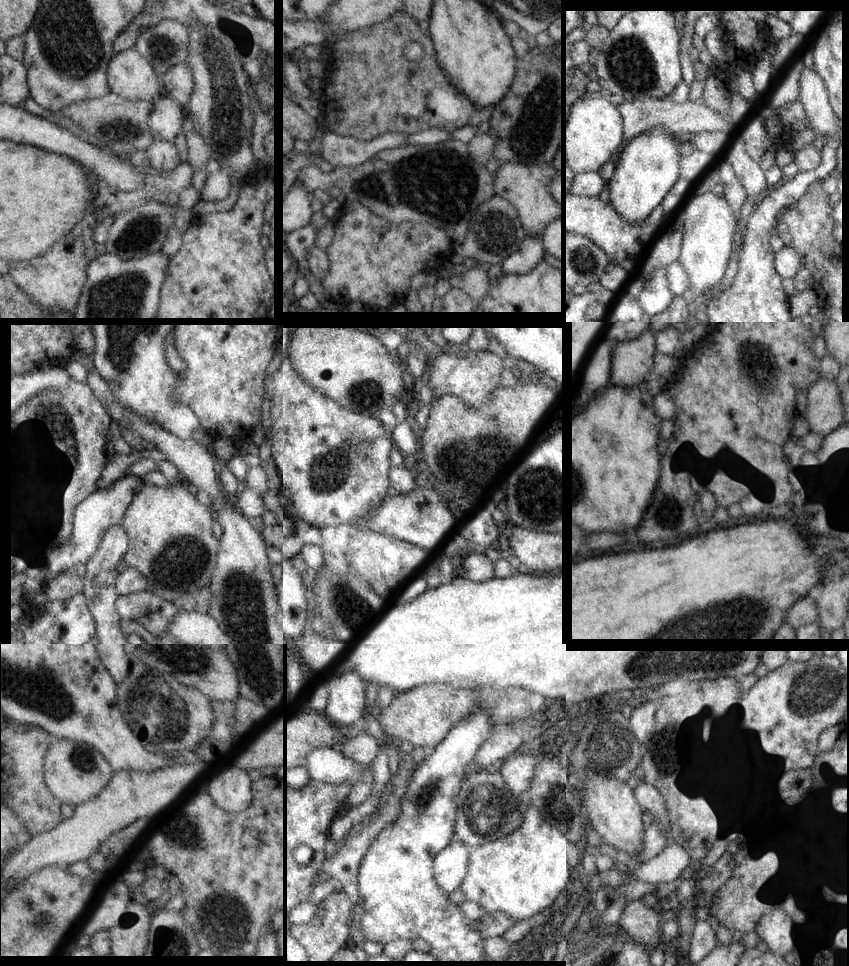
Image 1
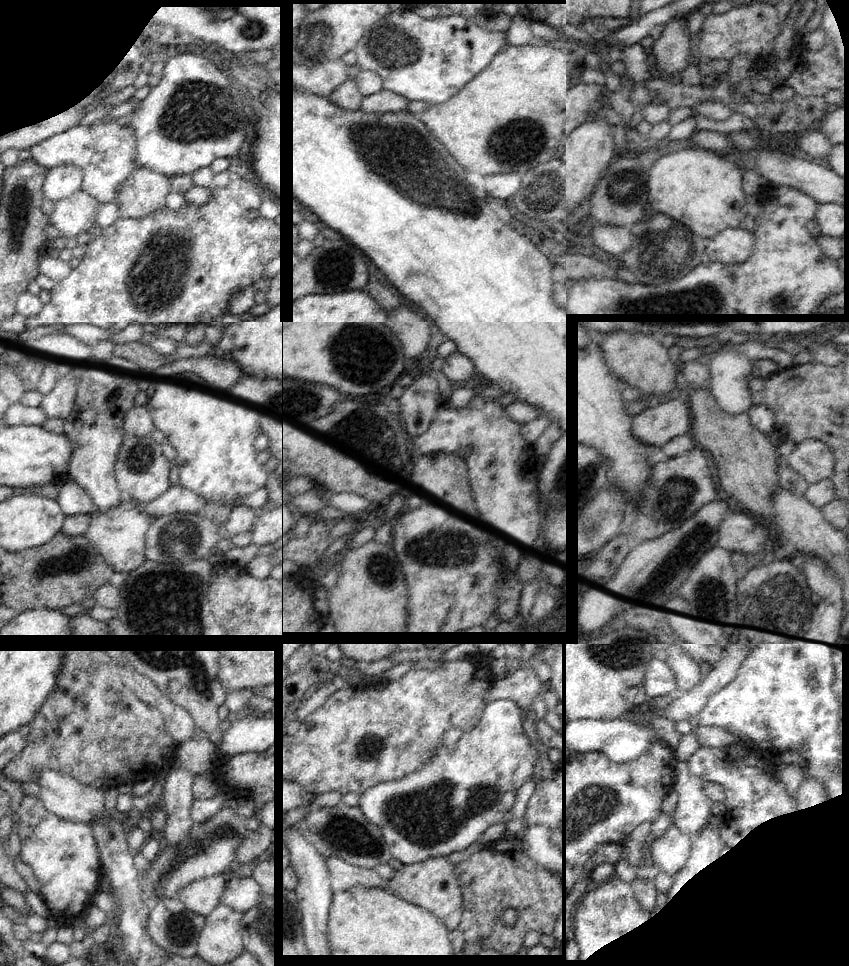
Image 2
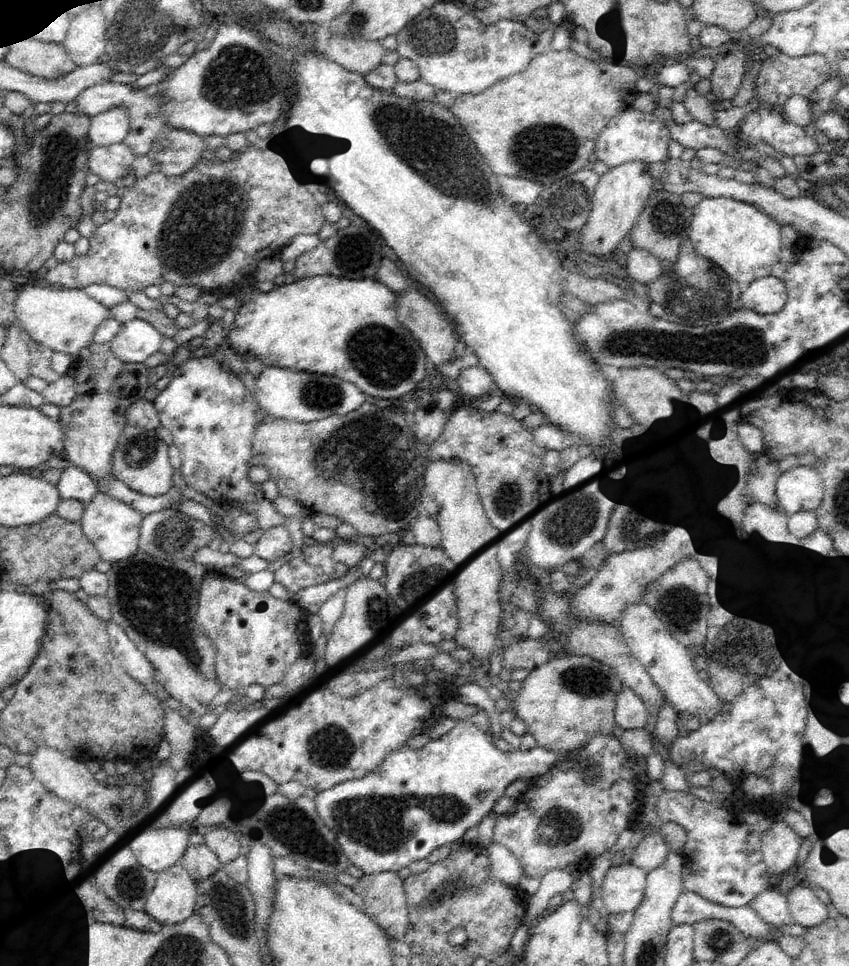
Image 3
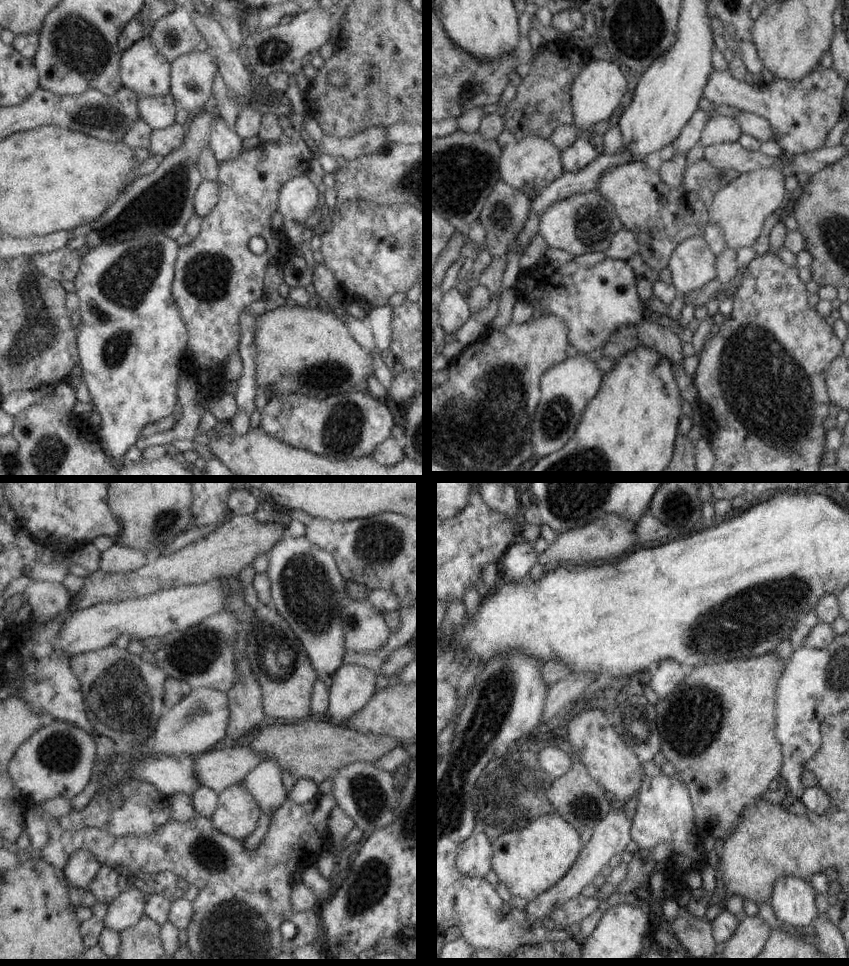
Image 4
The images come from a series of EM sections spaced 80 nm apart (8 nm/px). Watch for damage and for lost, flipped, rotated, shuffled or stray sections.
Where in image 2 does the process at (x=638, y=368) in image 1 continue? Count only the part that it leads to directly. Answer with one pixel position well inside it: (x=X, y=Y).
(x=225, y=374)

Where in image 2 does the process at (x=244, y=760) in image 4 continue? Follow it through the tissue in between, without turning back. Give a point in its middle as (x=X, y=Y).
(x=804, y=525)

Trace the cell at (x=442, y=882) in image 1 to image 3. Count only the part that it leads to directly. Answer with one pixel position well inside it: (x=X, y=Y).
(x=765, y=295)

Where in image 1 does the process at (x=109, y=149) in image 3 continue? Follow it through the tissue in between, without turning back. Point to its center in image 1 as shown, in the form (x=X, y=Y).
(x=845, y=339)

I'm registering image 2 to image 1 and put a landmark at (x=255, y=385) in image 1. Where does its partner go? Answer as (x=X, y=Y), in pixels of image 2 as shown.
(x=433, y=672)

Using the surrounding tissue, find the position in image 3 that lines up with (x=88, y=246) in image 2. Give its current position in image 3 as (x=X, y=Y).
(x=127, y=198)

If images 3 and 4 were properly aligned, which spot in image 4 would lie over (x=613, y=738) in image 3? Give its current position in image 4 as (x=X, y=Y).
(x=97, y=536)

